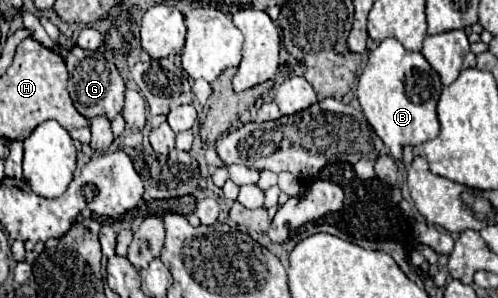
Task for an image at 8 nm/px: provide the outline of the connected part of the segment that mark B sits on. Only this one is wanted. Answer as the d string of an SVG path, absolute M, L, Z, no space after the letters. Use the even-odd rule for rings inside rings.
M384 39L374 51L370 51L368 65L360 73L356 89L364 117L372 125L374 133L384 141L396 163L402 163L402 149L406 145L420 145L440 133L440 123L436 117L440 93L442 83L438 73L430 67L422 53L404 49L398 39Z

